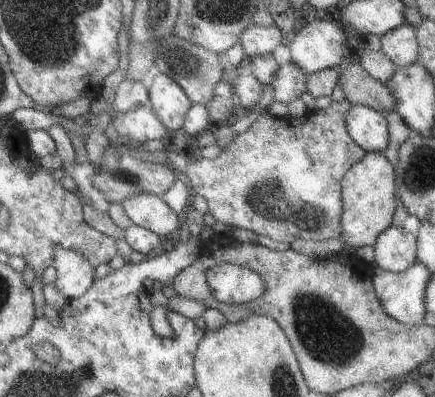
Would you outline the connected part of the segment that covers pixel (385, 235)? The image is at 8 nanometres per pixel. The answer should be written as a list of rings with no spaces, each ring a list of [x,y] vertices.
[[[390,225],[378,235],[371,268],[398,273],[415,263],[415,238],[400,225]]]

